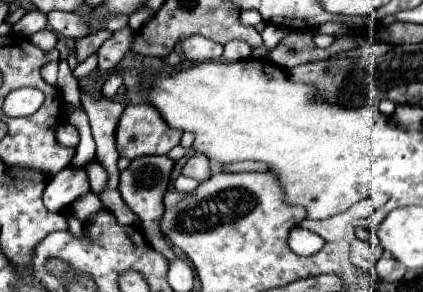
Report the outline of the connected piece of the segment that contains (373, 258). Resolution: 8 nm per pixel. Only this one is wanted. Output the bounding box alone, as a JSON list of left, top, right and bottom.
[350,239,382,273]

